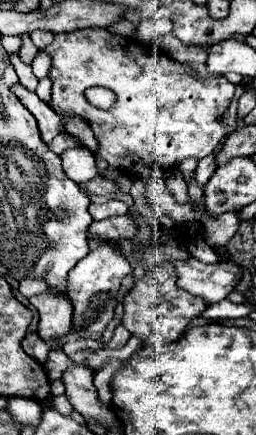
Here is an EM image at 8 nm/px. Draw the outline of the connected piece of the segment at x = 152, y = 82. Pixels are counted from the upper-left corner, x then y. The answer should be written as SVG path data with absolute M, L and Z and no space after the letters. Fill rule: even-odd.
M79 29L79 31L75 31L75 33L55 35L55 41L53 41L51 45L47 45L45 51L53 57L53 65L51 65L51 71L49 71L49 77L53 79L51 107L53 107L59 115L67 113L67 115L79 115L79 117L87 119L89 125L91 125L91 129L93 129L93 133L95 133L95 137L97 137L97 141L99 141L99 145L101 145L99 151L97 151L97 155L103 157L109 165L117 165L117 167L121 167L121 169L127 171L127 173L133 173L133 175L137 175L137 177L143 177L143 179L147 181L147 197L149 197L149 203L151 203L153 209L169 213L171 219L173 219L175 223L197 221L197 215L195 215L195 211L193 211L193 205L191 205L191 209L189 209L187 205L177 205L175 199L169 195L169 191L165 189L165 173L163 173L163 171L169 169L173 163L181 163L185 157L197 157L197 159L203 159L203 157L215 153L215 149L219 147L219 143L221 143L221 141L227 137L227 133L229 133L229 131L225 129L225 125L221 125L219 117L227 111L227 107L229 107L229 103L231 103L231 99L233 99L233 93L235 93L235 85L229 83L225 77L209 77L209 79L203 79L203 81L193 79L193 77L189 75L189 69L185 69L181 63L169 59L165 53L157 53L157 55L155 55L155 53L137 53L137 51L131 51L131 41L117 41L117 37L109 35L105 29ZM93 85L101 85L101 87L113 89L113 93L117 95L117 103L115 103L113 109L109 109L109 111L101 111L101 109L93 107L93 105L85 99L85 89L87 89L87 87L93 87Z

